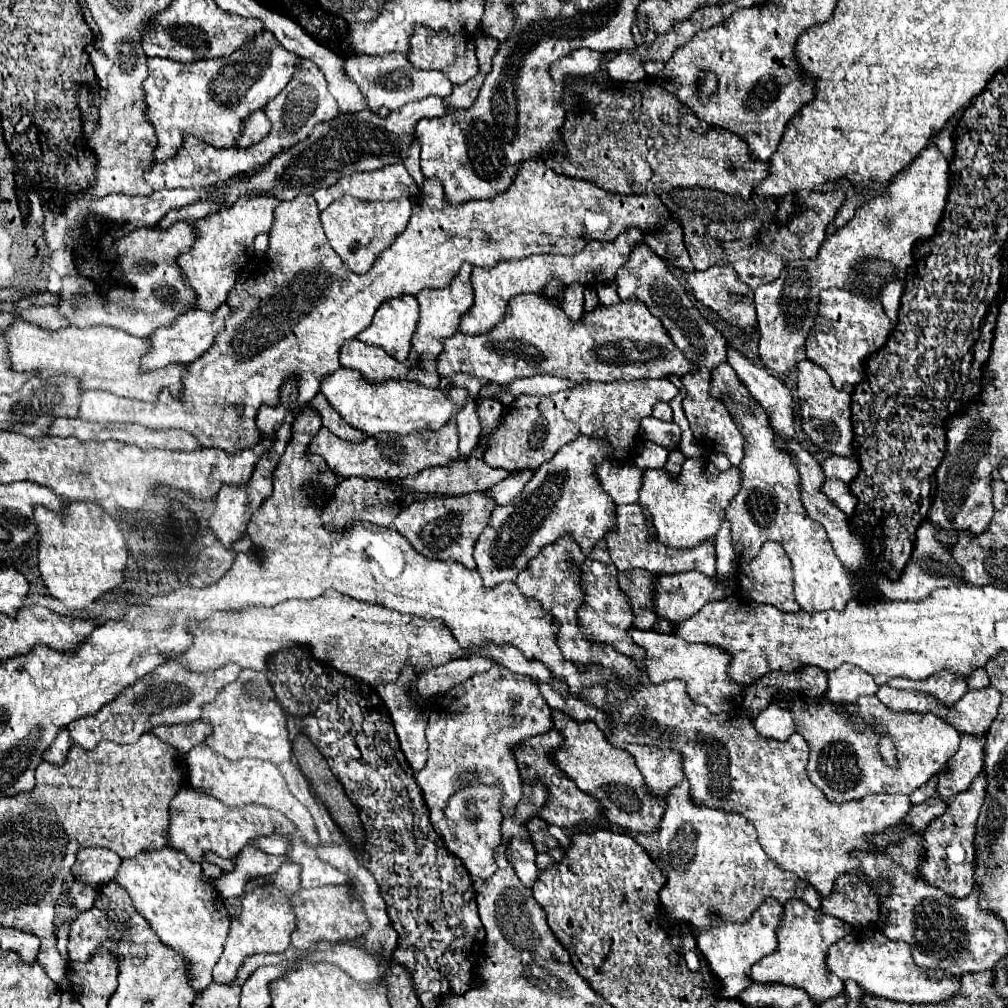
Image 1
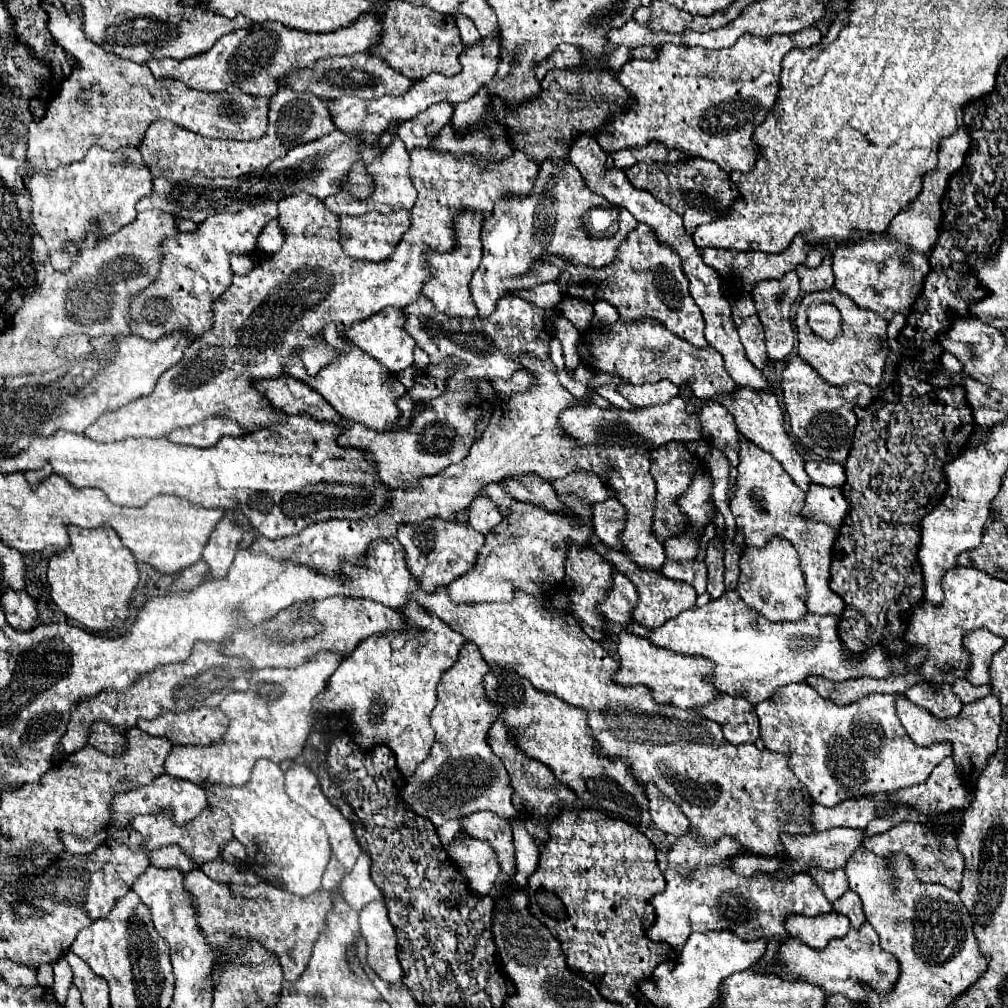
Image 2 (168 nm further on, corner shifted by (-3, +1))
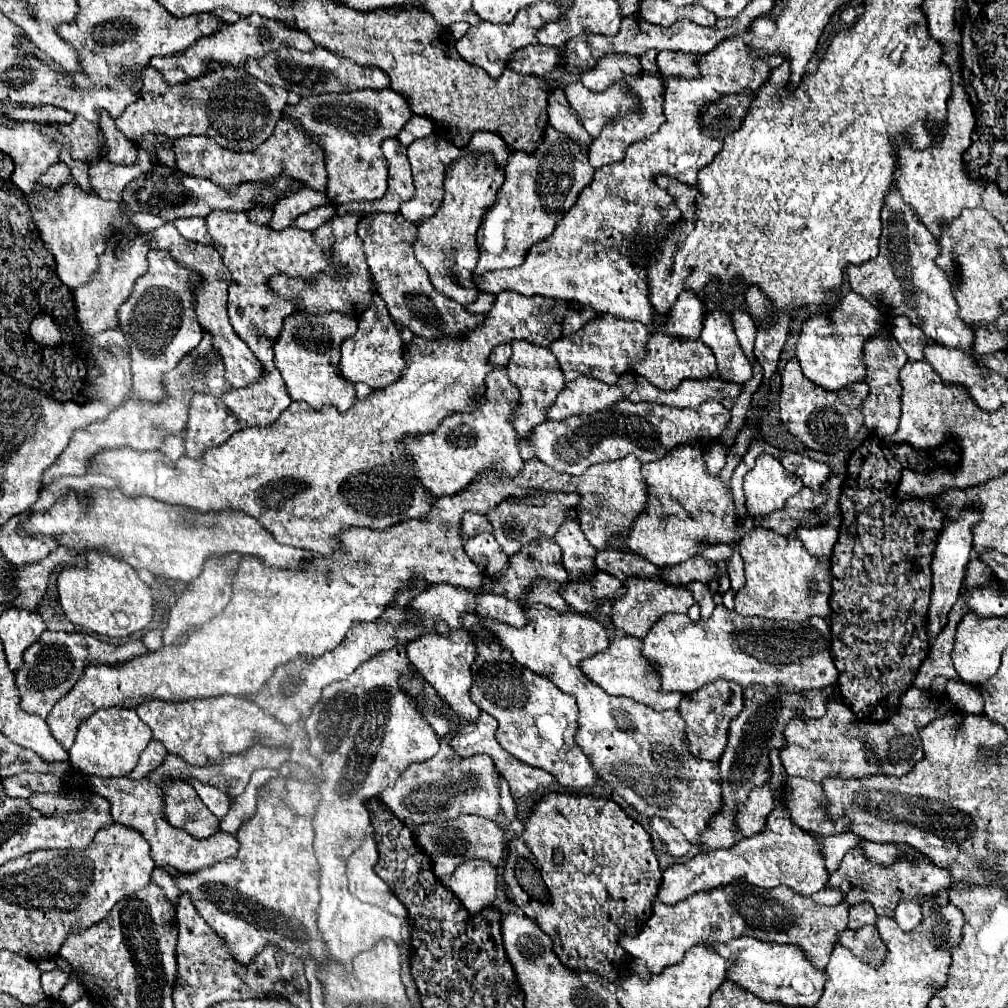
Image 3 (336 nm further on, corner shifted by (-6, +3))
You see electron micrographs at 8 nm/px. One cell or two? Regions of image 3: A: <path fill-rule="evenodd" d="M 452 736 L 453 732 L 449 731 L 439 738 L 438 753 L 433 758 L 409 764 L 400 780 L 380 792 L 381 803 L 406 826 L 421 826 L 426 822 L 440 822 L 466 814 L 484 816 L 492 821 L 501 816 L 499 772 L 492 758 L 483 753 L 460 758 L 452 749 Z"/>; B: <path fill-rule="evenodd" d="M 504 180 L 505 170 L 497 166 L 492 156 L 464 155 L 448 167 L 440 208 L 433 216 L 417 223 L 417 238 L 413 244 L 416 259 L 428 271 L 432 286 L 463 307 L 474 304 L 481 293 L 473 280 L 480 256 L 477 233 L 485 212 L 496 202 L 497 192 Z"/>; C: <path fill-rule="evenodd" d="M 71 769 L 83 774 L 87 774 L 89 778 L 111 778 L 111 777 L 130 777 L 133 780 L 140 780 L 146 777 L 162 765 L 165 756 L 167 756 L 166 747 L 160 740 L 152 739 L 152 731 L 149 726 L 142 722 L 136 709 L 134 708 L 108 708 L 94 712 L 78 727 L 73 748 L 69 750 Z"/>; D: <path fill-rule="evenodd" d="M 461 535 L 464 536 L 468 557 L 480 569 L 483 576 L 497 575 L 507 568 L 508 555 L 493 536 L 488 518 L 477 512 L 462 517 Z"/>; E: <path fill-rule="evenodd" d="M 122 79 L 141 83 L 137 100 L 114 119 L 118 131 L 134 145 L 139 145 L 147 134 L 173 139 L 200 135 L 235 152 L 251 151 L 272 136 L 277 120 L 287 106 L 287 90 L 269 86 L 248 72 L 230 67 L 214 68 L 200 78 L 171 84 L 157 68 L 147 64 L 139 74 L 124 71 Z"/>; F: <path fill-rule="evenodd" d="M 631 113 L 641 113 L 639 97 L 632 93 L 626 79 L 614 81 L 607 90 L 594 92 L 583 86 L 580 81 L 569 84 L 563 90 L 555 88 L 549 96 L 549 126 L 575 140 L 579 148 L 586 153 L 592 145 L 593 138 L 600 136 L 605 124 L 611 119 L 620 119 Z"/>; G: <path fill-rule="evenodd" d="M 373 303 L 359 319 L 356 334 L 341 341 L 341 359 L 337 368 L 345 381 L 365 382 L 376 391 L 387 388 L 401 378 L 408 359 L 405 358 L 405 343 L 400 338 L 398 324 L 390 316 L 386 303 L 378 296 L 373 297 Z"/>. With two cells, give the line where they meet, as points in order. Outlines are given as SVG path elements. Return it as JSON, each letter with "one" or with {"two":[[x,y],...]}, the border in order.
{"A":"one","B":"one","C":{"two":[[151,738],[139,753],[139,757],[128,776]]},"D":{"two":[[492,533],[483,531],[464,538]]},"E":"one","F":{"two":[[563,90],[563,94],[570,107],[576,113],[584,130],[592,139]]},"G":"one"}

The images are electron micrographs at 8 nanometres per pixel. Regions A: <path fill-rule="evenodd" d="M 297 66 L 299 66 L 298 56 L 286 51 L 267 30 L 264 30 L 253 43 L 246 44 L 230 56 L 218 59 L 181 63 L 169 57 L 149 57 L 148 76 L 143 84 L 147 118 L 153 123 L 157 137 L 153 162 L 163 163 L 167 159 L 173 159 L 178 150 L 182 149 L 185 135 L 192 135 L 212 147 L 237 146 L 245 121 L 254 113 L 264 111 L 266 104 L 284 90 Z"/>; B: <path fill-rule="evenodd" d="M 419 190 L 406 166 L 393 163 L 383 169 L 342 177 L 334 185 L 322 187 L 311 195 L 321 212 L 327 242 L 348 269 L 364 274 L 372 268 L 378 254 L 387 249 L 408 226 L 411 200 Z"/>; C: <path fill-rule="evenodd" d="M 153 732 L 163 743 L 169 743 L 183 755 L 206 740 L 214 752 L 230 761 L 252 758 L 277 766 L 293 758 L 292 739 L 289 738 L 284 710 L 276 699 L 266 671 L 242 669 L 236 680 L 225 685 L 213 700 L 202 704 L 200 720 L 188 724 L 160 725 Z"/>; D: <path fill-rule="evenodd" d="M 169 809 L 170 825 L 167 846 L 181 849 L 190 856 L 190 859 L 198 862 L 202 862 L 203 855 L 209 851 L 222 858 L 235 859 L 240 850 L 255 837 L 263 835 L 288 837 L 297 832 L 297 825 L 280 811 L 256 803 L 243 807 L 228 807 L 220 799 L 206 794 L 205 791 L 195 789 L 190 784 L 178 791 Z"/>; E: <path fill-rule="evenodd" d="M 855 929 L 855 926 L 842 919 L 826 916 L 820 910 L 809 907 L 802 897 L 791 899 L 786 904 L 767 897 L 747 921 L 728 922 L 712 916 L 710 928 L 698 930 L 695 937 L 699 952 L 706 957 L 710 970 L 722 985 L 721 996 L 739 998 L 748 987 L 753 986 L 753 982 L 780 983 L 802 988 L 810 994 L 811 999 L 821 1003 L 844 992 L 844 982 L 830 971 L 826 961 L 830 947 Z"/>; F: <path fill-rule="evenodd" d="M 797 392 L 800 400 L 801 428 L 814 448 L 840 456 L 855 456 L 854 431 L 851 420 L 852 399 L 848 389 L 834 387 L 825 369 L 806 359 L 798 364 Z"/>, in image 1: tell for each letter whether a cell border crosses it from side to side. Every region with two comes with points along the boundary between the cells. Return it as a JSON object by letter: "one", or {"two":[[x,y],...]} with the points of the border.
{"A":"one","B":{"two":[[410,200],[402,197],[391,200],[365,200],[345,194],[336,198],[321,212]]},"C":{"two":[[201,717],[210,726],[210,734],[204,739]]},"D":"one","E":{"two":[[784,904],[783,916],[776,930],[777,948],[749,971],[753,981]]},"F":"one"}

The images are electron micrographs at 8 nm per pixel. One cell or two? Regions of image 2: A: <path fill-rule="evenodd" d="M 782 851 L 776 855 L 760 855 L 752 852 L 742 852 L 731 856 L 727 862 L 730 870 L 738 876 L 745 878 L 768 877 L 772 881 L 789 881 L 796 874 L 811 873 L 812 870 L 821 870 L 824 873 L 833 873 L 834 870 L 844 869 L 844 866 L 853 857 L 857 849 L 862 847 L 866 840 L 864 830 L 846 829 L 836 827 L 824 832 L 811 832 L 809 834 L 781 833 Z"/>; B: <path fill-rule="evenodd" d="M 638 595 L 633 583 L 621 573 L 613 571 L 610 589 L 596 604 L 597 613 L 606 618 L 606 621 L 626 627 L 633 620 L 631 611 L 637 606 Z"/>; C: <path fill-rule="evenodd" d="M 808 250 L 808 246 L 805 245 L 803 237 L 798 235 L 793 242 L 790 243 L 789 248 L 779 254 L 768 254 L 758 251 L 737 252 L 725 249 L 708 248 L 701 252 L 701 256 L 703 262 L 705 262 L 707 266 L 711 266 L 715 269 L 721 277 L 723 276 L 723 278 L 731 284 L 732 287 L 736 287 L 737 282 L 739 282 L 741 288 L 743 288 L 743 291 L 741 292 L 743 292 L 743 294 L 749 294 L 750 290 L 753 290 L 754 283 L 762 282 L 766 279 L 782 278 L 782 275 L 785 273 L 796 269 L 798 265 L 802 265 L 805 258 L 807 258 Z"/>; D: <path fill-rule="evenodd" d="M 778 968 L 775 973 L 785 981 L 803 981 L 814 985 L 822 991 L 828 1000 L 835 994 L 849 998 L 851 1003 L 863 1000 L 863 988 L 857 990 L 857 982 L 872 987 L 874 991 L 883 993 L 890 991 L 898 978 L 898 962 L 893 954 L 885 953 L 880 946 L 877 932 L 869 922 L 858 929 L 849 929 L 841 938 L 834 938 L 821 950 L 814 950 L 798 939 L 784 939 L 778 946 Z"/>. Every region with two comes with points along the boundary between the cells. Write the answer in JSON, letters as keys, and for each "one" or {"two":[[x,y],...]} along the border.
{"A":"one","B":"one","C":"one","D":"one"}

